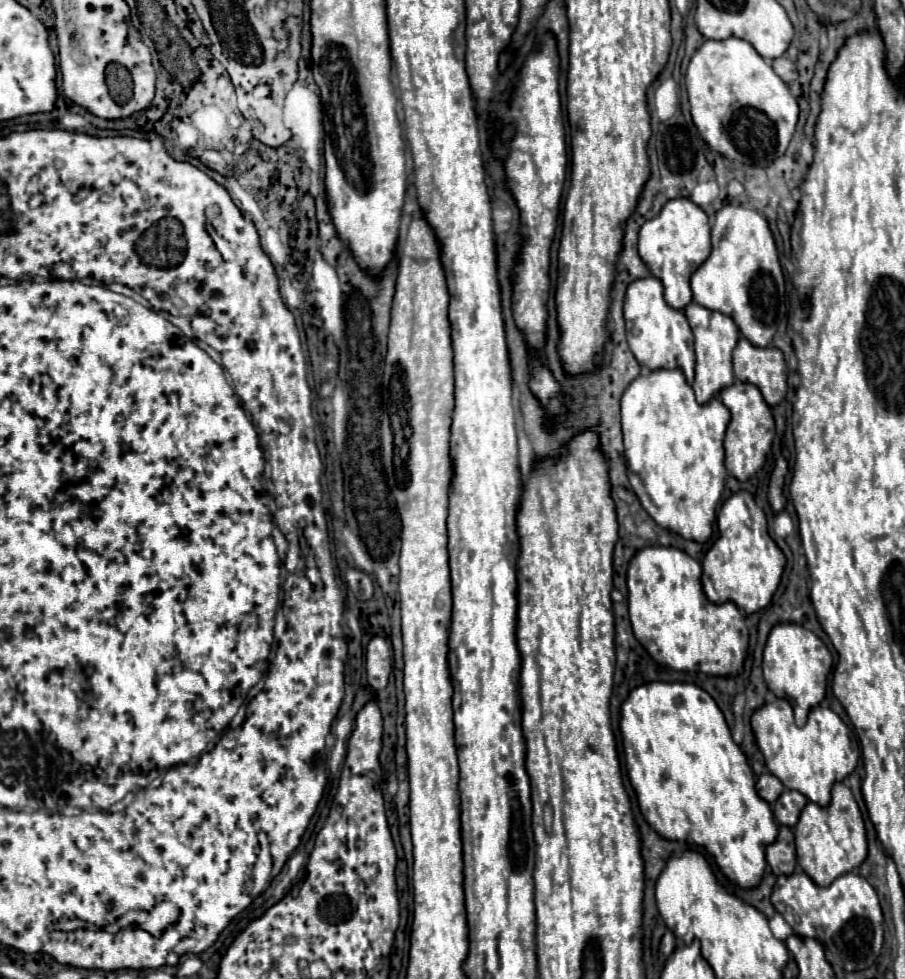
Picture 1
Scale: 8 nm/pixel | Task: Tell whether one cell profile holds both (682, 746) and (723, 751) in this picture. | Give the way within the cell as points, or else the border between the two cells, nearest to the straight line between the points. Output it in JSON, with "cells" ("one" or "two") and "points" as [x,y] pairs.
{"cells":"one","points":[[703,747]]}

